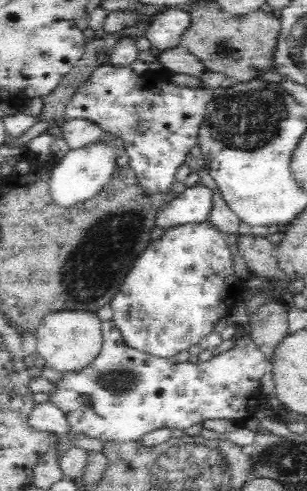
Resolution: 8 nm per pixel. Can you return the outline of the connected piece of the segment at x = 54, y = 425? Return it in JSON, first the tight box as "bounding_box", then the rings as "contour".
{"bounding_box":[29,400,72,462],"contour":[[[47,400],[45,403],[35,403],[35,409],[29,417],[29,424],[33,429],[39,431],[51,431],[59,436],[59,446],[56,452],[57,462],[72,446],[69,441],[69,422],[67,422],[67,414],[61,411],[59,406],[55,406],[55,402]]]}

